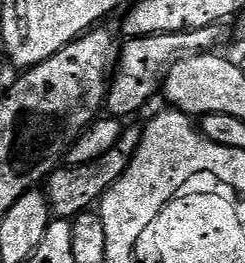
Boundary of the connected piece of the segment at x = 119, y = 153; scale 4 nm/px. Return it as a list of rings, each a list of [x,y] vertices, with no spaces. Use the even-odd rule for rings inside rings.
[[[126,126],[121,132],[119,141],[103,157],[99,157],[90,163],[84,163],[78,167],[62,165],[49,174],[43,183],[43,194],[49,200],[49,210],[58,219],[73,220],[75,216],[90,210],[94,205],[100,204],[101,198],[123,177],[123,173],[129,167],[129,161],[137,147],[141,143],[142,128]]]

